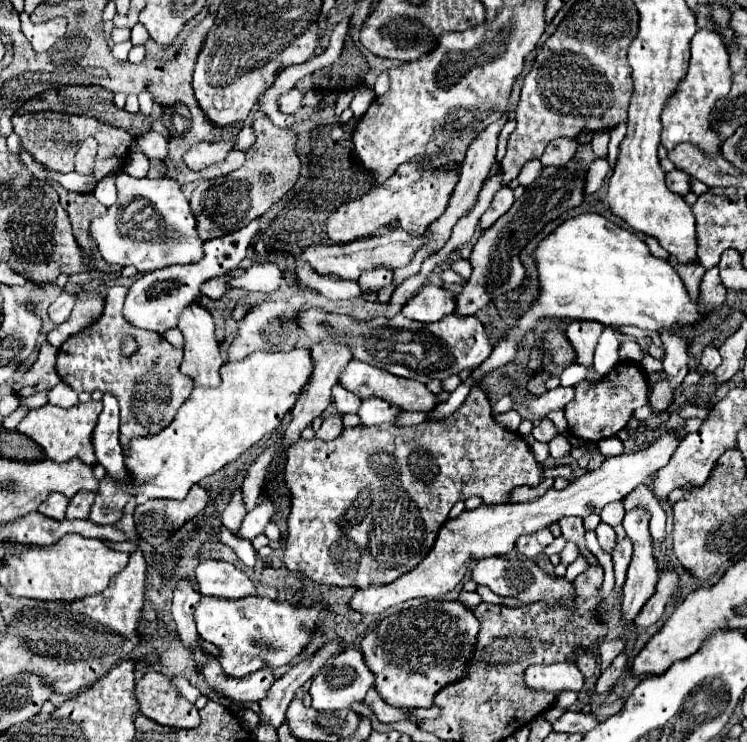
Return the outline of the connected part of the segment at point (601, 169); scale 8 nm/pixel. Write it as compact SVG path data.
M596 159L596 161L590 165L588 173L586 173L584 195L592 195L592 193L596 193L596 191L600 189L600 185L602 185L602 181L604 181L604 177L606 177L608 171L610 171L608 161L606 161L606 159Z

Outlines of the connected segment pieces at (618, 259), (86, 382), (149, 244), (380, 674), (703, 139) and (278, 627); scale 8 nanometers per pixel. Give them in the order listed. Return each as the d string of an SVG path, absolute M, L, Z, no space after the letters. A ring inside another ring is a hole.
M584 213L564 221L536 249L536 265L540 275L540 295L534 307L518 319L518 327L494 347L492 355L474 369L472 383L480 381L488 371L510 363L522 337L542 317L598 321L612 327L636 325L662 333L698 325L708 315L700 309L698 301L688 295L678 271L666 259L654 257L638 235L596 213Z
M114 285L108 289L106 295L106 309L98 321L94 321L90 327L82 329L78 335L72 335L58 351L58 375L60 379L70 385L79 394L81 392L92 393L95 390L102 393L112 393L118 399L120 405L120 445L126 447L132 437L148 437L158 431L162 431L166 425L172 423L176 411L180 405L186 401L190 391L194 389L194 381L186 375L180 373L180 363L182 363L182 349L170 345L162 335L156 335L154 331L146 329L136 329L122 317L122 303L126 297L128 287L124 285ZM126 335L132 335L138 341L138 351L132 357L124 357L120 353L122 339Z
M118 177L118 201L108 207L104 217L92 221L92 237L106 263L120 267L134 265L142 275L170 267L188 265L202 259L202 239L196 233L196 217L174 179L134 179Z
M428 601L414 609L402 609L394 615L382 619L372 633L368 633L360 645L364 661L368 669L376 677L376 691L386 699L386 703L402 709L418 709L418 707L432 707L434 695L450 685L458 683L466 677L466 665L474 655L474 643L480 631L480 623L470 609L466 609L458 601Z
M700 29L692 43L690 43L690 63L688 71L678 83L678 91L674 91L674 99L666 103L666 111L662 111L662 145L672 151L678 143L698 143L702 149L706 149L712 157L722 145L722 139L718 133L710 127L710 111L714 107L714 101L730 91L730 65L728 65L728 51L722 41L722 37L712 29Z
M202 597L198 607L196 607L194 621L198 627L198 635L204 641L210 641L220 649L218 661L222 663L222 669L226 671L226 675L244 677L244 675L250 675L250 673L264 669L264 667L292 665L296 661L296 657L300 657L300 653L310 643L310 637L314 635L314 631L318 631L322 627L322 623L326 621L326 615L328 615L326 601L320 601L320 603L306 607L306 605L294 605L288 599L272 601L268 597L246 597L246 599L238 599L238 601Z

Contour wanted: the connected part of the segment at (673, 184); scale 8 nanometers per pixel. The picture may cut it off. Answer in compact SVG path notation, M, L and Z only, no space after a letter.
M670 171L666 173L666 185L672 193L678 193L678 195L686 195L690 193L690 183L688 183L688 175L682 173L682 171Z

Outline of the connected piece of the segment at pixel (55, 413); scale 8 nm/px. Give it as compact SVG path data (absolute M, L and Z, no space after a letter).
M88 401L88 403L74 405L70 409L44 405L40 409L30 409L28 415L22 419L22 423L18 425L18 431L34 439L44 449L44 453L56 463L80 459L86 465L96 465L98 461L92 447L92 431L96 427L100 411L102 411L102 401Z

